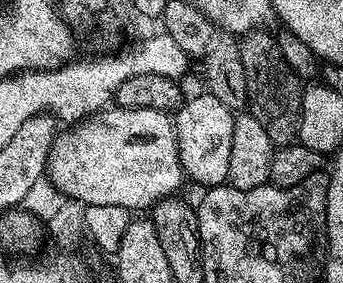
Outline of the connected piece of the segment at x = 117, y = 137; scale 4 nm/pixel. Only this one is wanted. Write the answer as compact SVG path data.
M113 106L74 123L68 130L70 132L62 131L53 141L47 177L70 201L78 200L81 206L123 206L130 210L149 210L159 201L180 193L177 191L181 188L183 173L177 145L177 125L170 113Z

